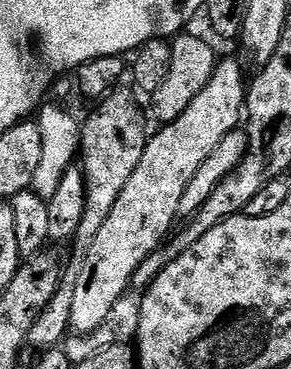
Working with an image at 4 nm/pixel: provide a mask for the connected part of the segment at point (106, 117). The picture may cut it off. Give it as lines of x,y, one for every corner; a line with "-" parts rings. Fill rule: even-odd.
122,90
111,91
105,99
95,106
98,108
95,109
94,115
88,116
81,124
80,166
86,183
84,214
82,214
77,233
72,240
71,249
73,249
70,259
67,258
66,264
63,266
60,285
56,289
56,293
52,293
52,301
48,301
48,305
44,305
40,317
36,317
36,321
30,330
29,346
31,348
34,346
35,352
38,353
51,351
52,348
59,346
67,338
73,293
88,249
92,247
92,242
96,241
101,226
108,219
109,213
116,205
117,198
120,197
124,185
132,177
133,170
140,163
146,148
148,135
147,132
142,132
142,115
138,112
138,103
128,92

